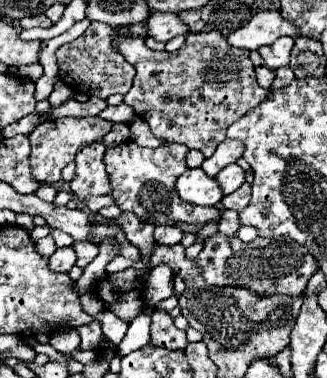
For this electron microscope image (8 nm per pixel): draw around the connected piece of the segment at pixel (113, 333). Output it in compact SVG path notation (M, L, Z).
M103 311L98 313L94 319L100 322L105 337L118 346L127 332L128 324L111 313L111 311Z

